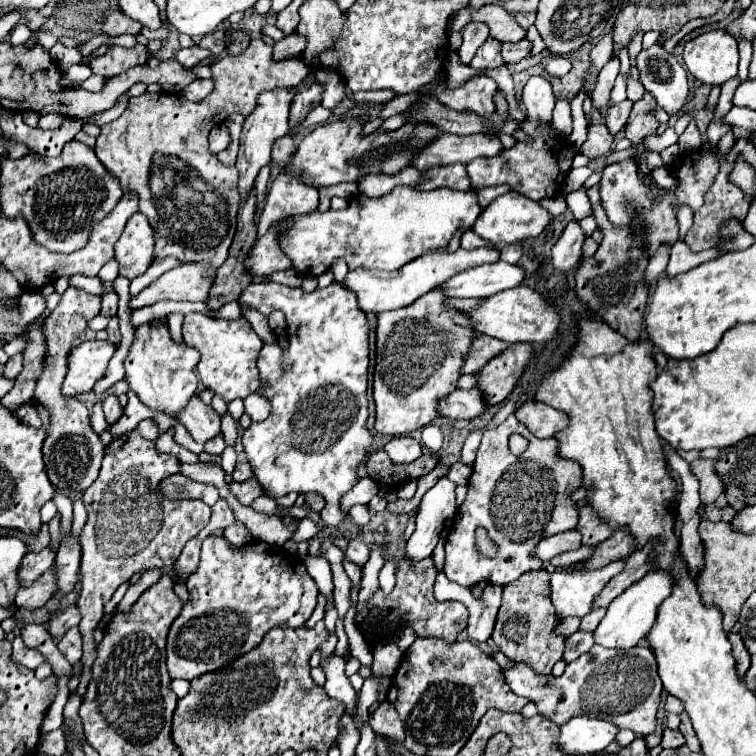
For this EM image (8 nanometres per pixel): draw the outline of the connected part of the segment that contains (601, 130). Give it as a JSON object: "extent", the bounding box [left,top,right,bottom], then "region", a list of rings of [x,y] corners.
{"extent":[582,123,614,159],"region":[[[596,123],[588,127],[588,139],[582,145],[582,153],[590,159],[606,155],[614,145],[614,137],[610,135],[608,127],[604,123]]]}

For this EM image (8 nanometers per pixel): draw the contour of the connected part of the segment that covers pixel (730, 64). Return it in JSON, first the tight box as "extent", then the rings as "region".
{"extent":[684,31,738,85],"region":[[[708,31],[684,45],[684,63],[704,85],[724,85],[738,73],[738,43],[728,31]]]}

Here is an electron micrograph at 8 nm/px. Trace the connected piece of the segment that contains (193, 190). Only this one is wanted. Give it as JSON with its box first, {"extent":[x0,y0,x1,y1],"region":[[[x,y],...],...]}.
{"extent":[94,41,308,269],"region":[[[252,41],[244,55],[230,57],[220,55],[216,63],[210,65],[214,89],[200,103],[188,101],[178,93],[142,93],[130,97],[126,111],[114,121],[100,127],[100,135],[94,147],[96,157],[102,165],[120,181],[122,191],[136,191],[140,197],[140,213],[148,217],[156,231],[156,257],[176,257],[180,261],[210,263],[218,269],[226,257],[236,231],[236,213],[240,207],[240,195],[236,191],[238,171],[226,167],[216,155],[208,151],[208,133],[214,125],[224,121],[232,113],[248,117],[256,109],[256,99],[260,91],[272,91],[276,87],[292,87],[308,75],[308,67],[296,59],[272,61],[272,49],[264,41]]]}

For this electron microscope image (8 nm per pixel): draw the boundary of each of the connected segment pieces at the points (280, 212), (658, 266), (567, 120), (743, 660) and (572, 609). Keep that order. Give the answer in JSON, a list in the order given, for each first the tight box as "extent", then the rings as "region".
[{"extent":[257,171,318,236],"region":[[[280,171],[278,177],[272,181],[270,193],[266,195],[266,205],[257,224],[257,235],[263,236],[268,227],[282,217],[312,213],[316,211],[316,207],[318,207],[318,189],[312,189]]]},{"extent":[644,245,670,283],"region":[[[662,245],[660,251],[658,251],[658,255],[648,261],[646,275],[644,275],[644,277],[646,277],[646,283],[656,281],[656,279],[664,273],[664,269],[666,269],[666,265],[668,265],[668,257],[670,257],[670,249],[668,249],[666,245]]]},{"extent":[552,100,572,135],"region":[[[557,100],[553,110],[552,123],[564,135],[572,132],[572,116],[570,103],[567,100]]]},{"extent":[728,631,750,675],"region":[[[732,631],[732,633],[728,635],[728,639],[730,639],[730,643],[732,643],[732,655],[734,655],[736,665],[738,665],[738,675],[744,675],[746,669],[750,667],[750,653],[748,653],[748,649],[744,647],[744,643],[742,643],[742,639],[740,639],[738,633]]]},{"extent":[550,559,626,617],"region":[[[626,559],[612,561],[596,571],[554,571],[550,579],[552,603],[560,617],[584,617],[594,607],[596,595],[606,587],[606,583],[624,569]]]}]

